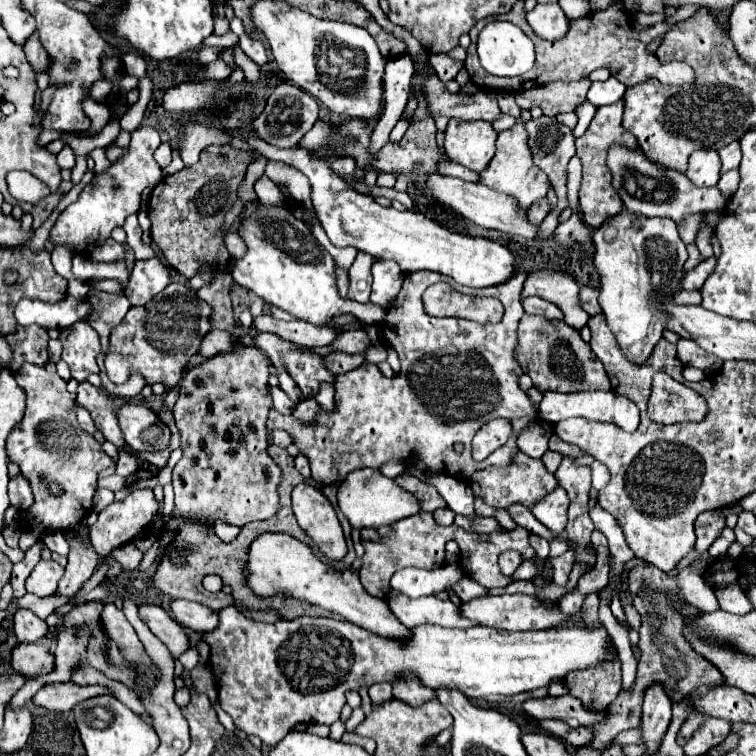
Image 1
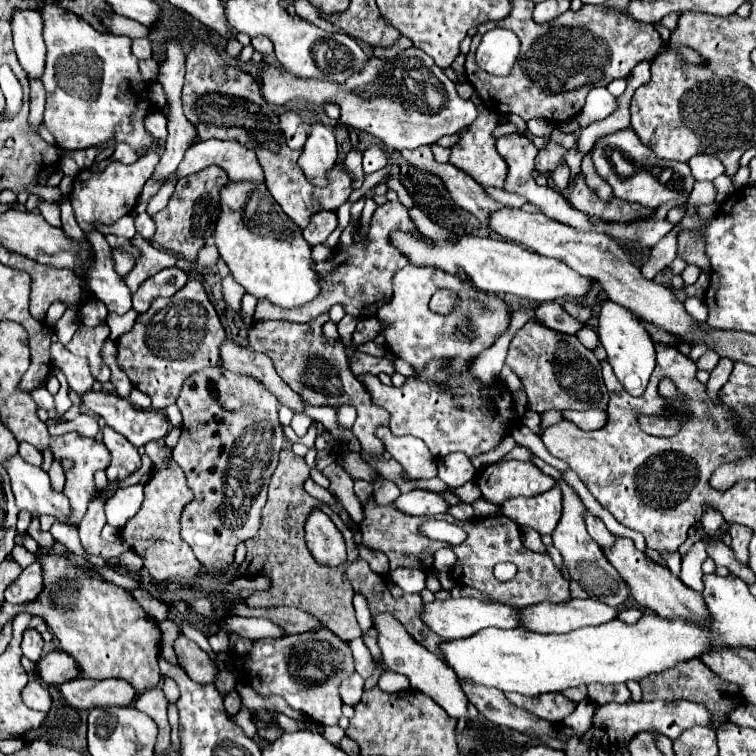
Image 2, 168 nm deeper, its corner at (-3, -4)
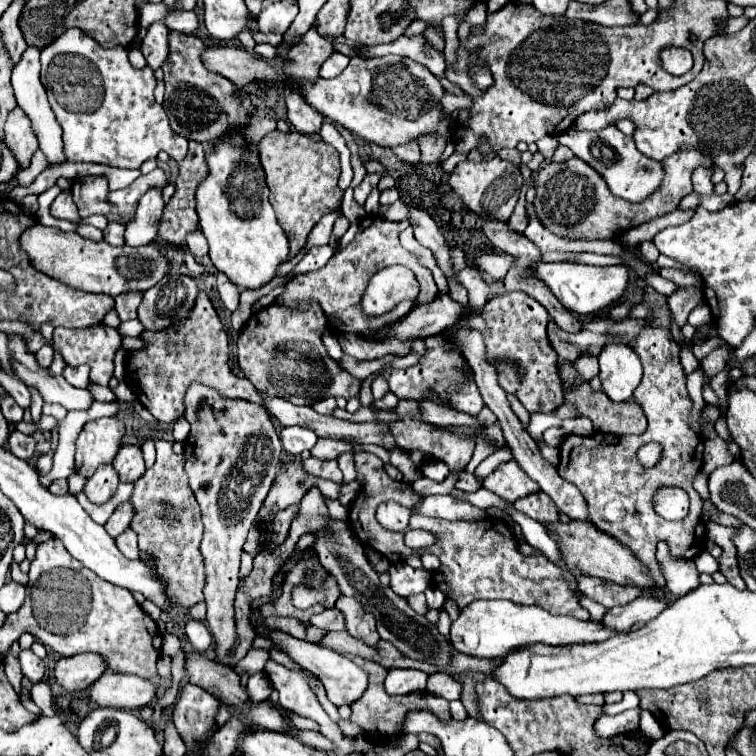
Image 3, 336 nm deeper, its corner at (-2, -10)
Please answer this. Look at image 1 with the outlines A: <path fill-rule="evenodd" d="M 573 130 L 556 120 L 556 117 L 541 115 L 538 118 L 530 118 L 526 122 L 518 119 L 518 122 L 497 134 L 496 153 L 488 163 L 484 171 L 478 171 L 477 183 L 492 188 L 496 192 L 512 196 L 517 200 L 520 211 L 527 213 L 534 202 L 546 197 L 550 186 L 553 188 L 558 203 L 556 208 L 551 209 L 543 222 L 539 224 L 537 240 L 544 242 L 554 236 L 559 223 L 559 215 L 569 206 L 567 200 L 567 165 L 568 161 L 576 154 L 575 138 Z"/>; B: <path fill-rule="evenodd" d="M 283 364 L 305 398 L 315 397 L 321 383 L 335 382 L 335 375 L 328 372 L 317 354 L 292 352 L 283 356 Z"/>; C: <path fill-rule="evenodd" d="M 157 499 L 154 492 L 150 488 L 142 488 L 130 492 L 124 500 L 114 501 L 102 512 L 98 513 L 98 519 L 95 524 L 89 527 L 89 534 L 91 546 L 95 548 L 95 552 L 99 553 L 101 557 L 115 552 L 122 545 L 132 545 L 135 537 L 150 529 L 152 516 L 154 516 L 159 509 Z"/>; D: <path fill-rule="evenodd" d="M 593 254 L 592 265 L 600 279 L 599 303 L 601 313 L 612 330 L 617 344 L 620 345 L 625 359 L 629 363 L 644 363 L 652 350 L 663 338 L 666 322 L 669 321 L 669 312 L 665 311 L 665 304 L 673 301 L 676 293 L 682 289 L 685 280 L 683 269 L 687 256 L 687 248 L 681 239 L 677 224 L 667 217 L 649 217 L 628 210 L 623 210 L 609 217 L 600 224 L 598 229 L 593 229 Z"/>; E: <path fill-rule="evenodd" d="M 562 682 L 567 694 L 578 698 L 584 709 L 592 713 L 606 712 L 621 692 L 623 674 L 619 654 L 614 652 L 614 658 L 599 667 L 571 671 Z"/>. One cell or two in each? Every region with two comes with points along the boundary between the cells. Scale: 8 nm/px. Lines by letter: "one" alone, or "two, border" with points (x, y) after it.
A: two, border (523, 122), (531, 158), (551, 185)
B: one
C: one
D: one
E: one

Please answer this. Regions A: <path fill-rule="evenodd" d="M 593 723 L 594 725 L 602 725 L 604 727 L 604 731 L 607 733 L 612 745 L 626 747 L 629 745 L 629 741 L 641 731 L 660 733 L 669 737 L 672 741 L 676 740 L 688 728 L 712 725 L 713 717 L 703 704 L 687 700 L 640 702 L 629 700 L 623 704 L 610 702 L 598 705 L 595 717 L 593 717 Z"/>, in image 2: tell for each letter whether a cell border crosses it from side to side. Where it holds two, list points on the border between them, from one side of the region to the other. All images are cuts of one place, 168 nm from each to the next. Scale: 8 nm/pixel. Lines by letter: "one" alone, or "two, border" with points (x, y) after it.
A: one

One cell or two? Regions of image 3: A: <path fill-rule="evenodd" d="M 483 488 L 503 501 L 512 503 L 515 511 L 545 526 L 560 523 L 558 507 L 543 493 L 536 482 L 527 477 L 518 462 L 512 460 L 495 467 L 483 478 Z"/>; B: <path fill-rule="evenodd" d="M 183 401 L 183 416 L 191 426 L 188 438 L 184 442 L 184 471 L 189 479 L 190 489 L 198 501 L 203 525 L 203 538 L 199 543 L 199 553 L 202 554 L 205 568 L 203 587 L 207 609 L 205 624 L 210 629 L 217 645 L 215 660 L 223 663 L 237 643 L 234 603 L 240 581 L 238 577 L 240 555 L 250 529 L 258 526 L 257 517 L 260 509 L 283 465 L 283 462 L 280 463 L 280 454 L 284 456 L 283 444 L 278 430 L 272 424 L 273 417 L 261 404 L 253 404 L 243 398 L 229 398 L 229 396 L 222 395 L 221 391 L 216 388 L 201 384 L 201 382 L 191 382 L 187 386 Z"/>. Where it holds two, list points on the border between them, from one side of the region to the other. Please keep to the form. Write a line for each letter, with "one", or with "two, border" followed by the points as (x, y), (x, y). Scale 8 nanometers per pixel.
A: two, border (541, 491), (529, 493), (512, 503)
B: one

